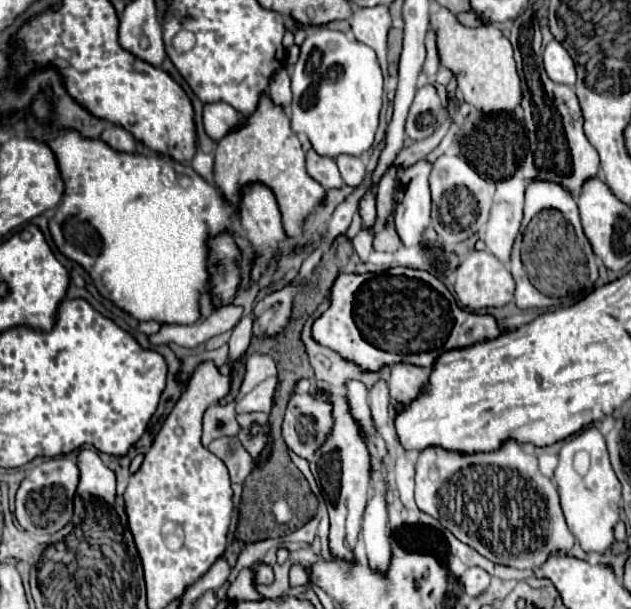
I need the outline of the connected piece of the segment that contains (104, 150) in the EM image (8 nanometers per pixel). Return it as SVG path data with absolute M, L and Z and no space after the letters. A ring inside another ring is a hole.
M60 132L56 136L56 140L50 140L48 142L50 148L54 150L56 158L58 158L58 166L60 166L60 172L62 172L62 180L66 184L66 192L64 192L64 198L56 210L56 216L50 220L50 234L58 246L58 250L78 262L80 266L84 266L84 270L92 276L98 292L104 296L104 298L110 298L118 308L126 310L130 316L134 316L136 320L144 322L144 320L156 320L160 324L194 324L198 318L200 318L200 312L198 312L198 296L204 292L206 288L206 282L208 282L208 272L206 272L206 240L224 232L224 230L230 230L230 232L240 232L244 236L248 236L250 244L260 250L260 258L256 260L254 268L252 268L252 282L258 280L260 272L268 266L268 262L272 260L272 252L276 250L276 244L278 240L284 240L284 228L282 228L282 220L280 220L280 210L278 210L278 204L276 204L276 198L272 194L270 188L266 188L264 184L250 184L244 188L244 196L242 196L242 202L240 202L240 210L238 210L238 220L230 218L232 214L232 208L230 206L224 206L222 200L220 200L220 192L216 186L208 184L200 174L196 174L192 170L192 166L188 164L180 164L168 156L138 156L138 154L124 154L124 152L116 152L112 150L108 144L104 144L102 140L88 140L88 138L82 138L78 132Z

